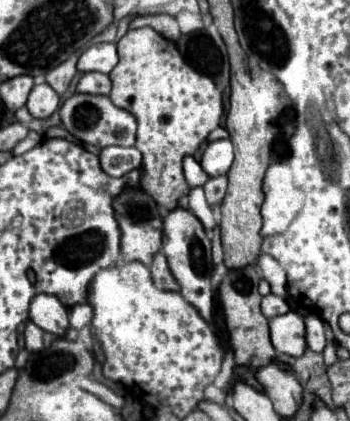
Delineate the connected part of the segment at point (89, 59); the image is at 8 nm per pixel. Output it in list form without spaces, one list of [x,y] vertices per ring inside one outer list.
[[[97,43],[91,45],[79,59],[77,69],[87,73],[87,71],[101,71],[101,73],[109,73],[113,71],[113,67],[119,63],[119,55],[117,55],[117,47],[115,43]]]

